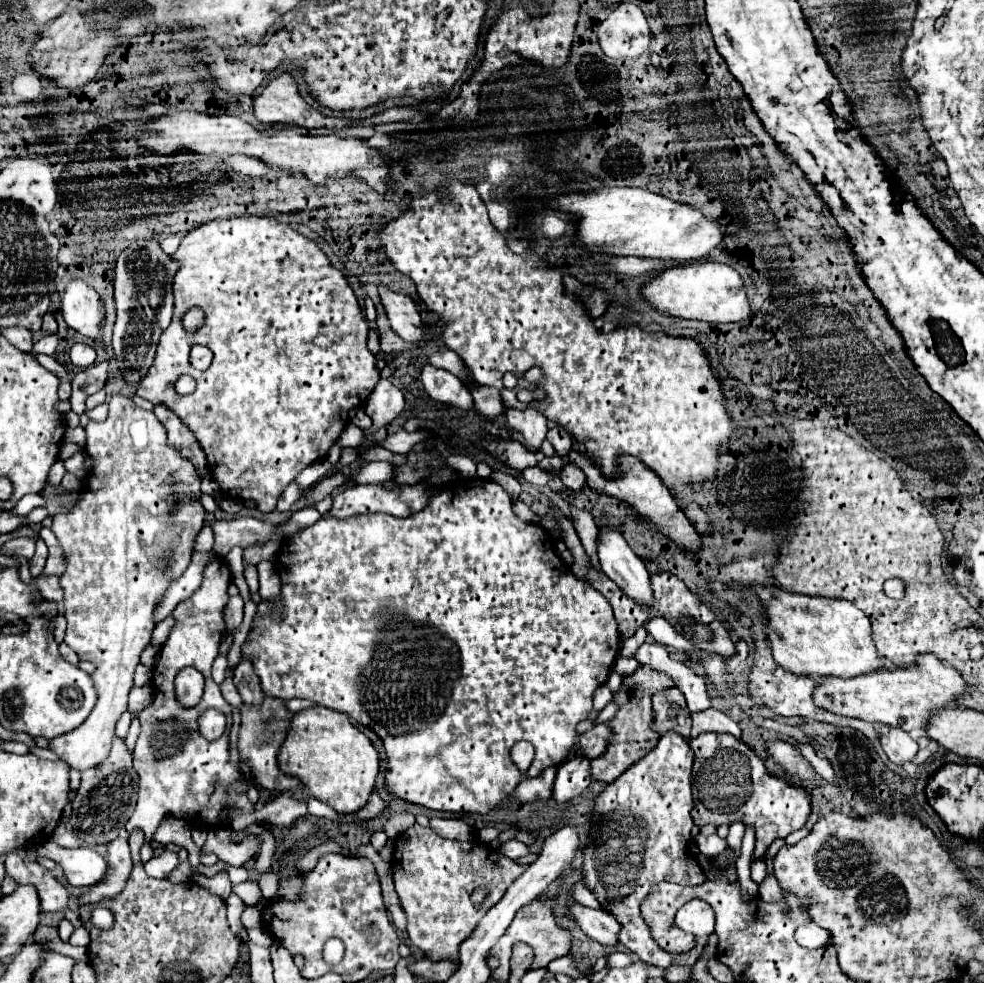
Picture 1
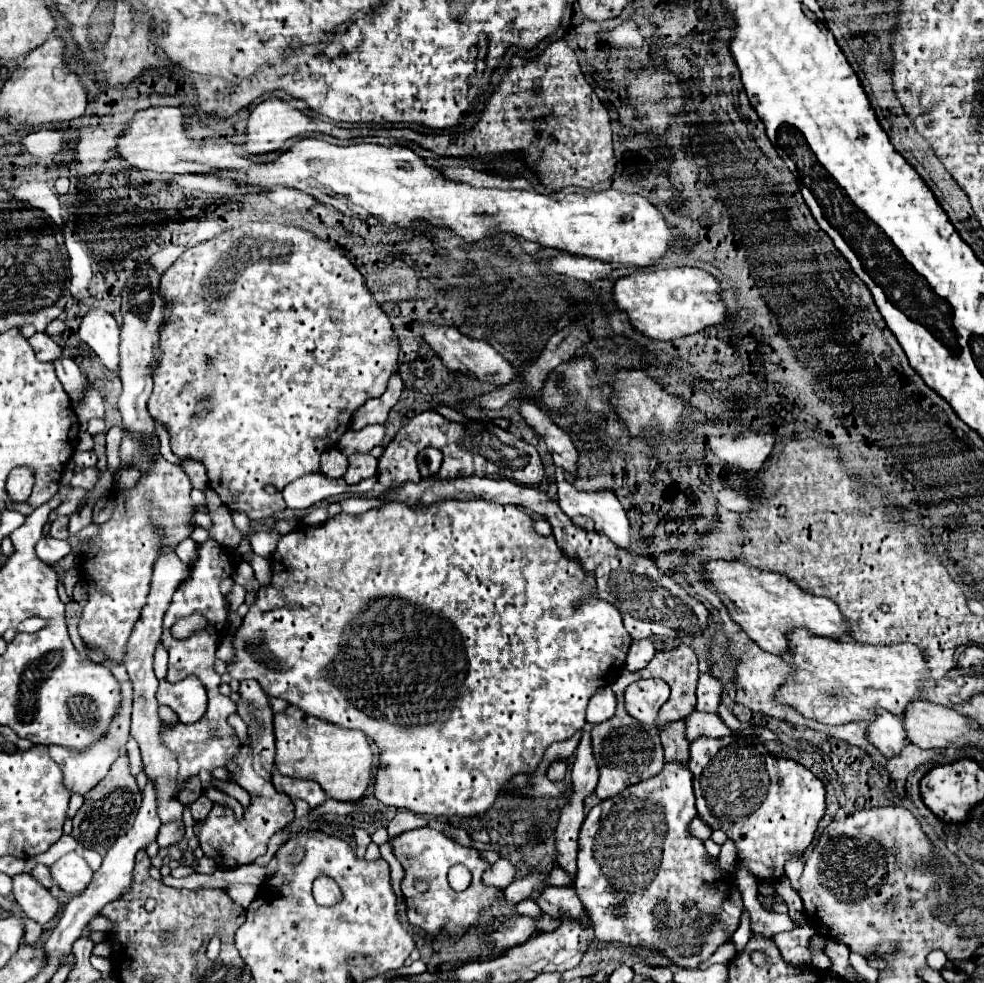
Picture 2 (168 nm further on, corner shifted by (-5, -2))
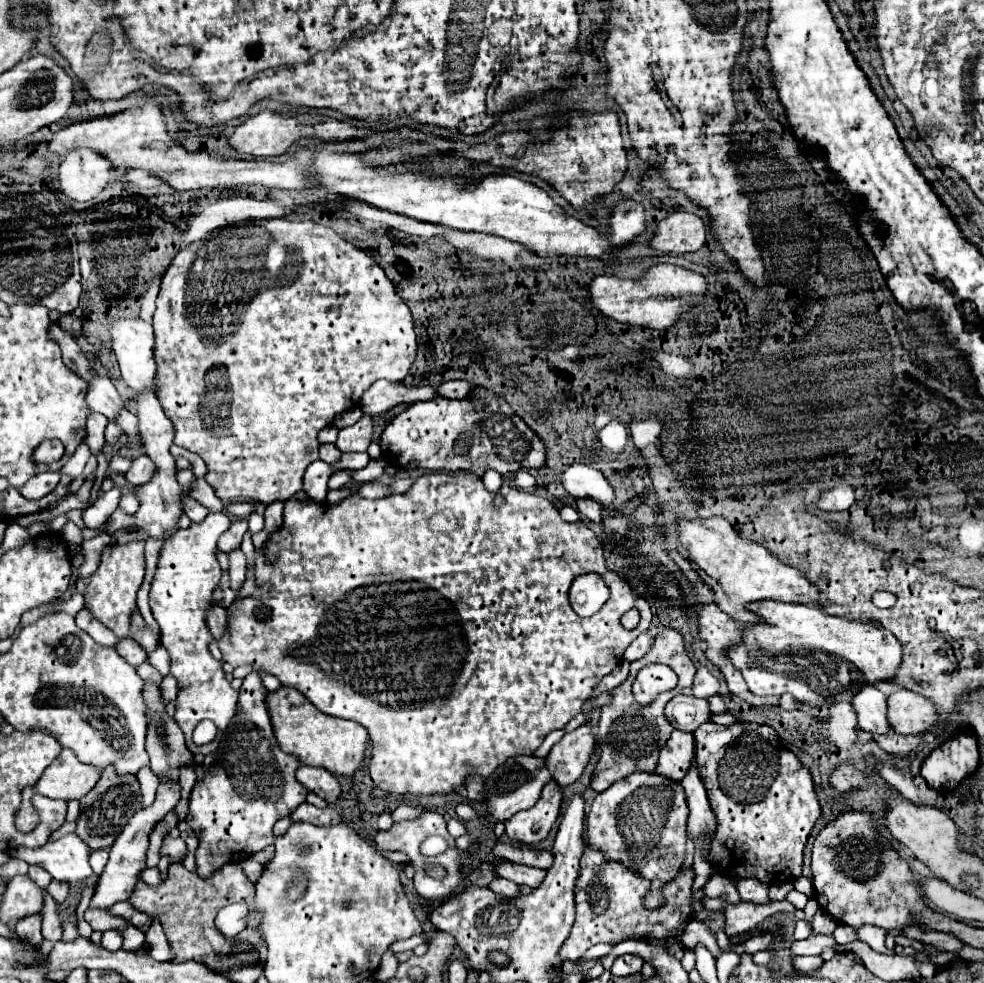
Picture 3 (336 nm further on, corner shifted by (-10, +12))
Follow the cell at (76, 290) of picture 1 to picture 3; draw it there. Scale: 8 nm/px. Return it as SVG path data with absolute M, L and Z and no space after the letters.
M118 317L112 323L112 351L120 363L122 379L140 395L144 391L158 393L158 383L156 383L156 361L154 361L154 331L152 325L144 323L142 319L124 319Z

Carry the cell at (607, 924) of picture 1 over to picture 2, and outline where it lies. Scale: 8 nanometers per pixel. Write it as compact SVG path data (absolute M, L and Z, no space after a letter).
M547 885L537 901L543 913L553 919L579 919L583 915L583 903L573 889Z

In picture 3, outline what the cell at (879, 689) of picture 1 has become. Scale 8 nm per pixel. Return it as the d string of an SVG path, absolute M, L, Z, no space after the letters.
M756 601L746 607L760 617L758 623L742 623L742 641L726 649L724 655L730 657L732 665L742 673L748 689L754 695L794 695L800 703L822 705L836 701L852 701L852 693L860 685L872 685L876 681L888 681L892 673L900 667L902 645L896 637L876 621L840 619L824 615L818 605L804 603L782 603L782 601Z

